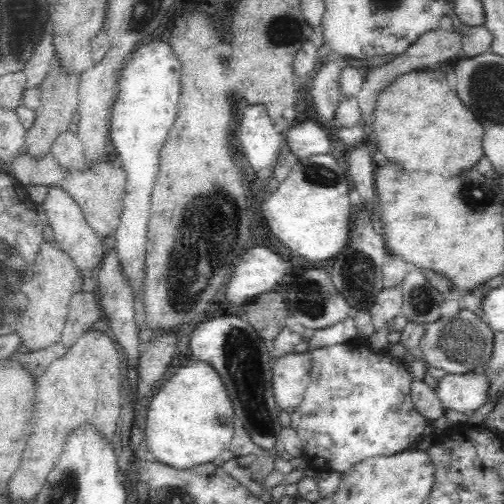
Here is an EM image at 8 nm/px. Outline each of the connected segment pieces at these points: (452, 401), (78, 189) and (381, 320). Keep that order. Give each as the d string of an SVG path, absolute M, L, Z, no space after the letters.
M466 372L466 374L447 374L439 383L433 383L444 408L458 412L473 412L488 402L491 375L487 372Z
M101 161L90 169L80 170L66 177L60 184L80 205L89 226L102 238L113 235L121 222L126 194L127 172L124 167L114 168L108 161Z
M399 287L383 288L376 293L371 305L367 308L372 319L372 326L376 331L392 326L394 318L400 315L402 301Z

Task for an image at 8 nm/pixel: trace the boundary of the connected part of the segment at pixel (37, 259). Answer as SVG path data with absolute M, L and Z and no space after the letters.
M42 239L33 260L33 275L24 286L24 293L28 297L24 314L20 319L18 333L24 339L24 345L30 350L41 349L59 342L61 337L70 299L75 293L73 284L80 276L78 265L66 249L62 249L56 239Z

